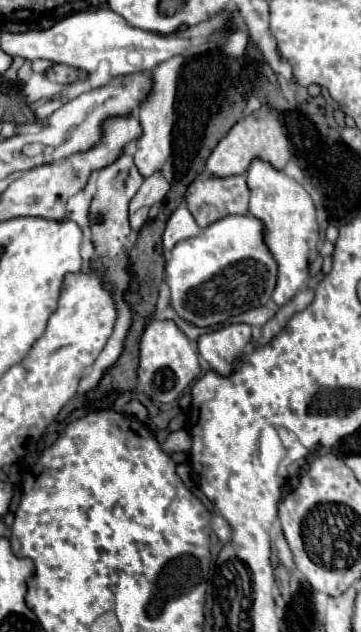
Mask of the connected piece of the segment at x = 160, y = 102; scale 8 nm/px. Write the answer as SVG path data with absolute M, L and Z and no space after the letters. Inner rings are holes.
M182 54L176 58L170 58L168 62L160 62L160 66L156 66L156 70L150 72L152 90L148 98L144 98L144 102L138 106L138 118L142 122L142 138L138 140L138 152L134 154L134 162L142 176L150 176L156 170L164 168L166 160L172 154L170 136L172 136L172 126L174 126L174 96L176 96L176 80L178 80L182 62L184 62Z

